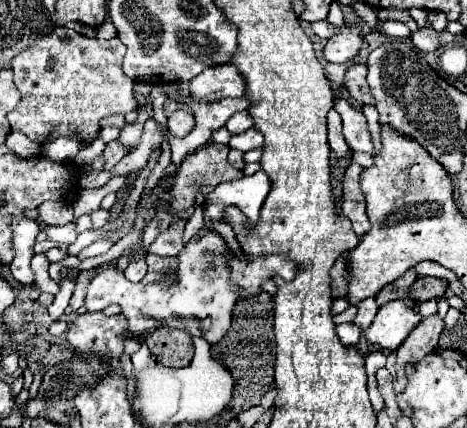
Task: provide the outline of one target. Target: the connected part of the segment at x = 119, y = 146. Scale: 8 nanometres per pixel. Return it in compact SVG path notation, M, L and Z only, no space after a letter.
M110 142L110 144L106 144L106 152L104 152L106 166L114 166L118 162L118 150L124 150L124 148L126 146L122 142Z

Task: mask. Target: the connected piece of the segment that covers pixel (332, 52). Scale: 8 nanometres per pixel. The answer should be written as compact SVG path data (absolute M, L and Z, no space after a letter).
M358 24L342 26L340 32L336 32L334 36L328 38L328 42L324 46L324 58L328 62L338 62L338 64L348 62L360 52L362 42L364 42L364 34Z

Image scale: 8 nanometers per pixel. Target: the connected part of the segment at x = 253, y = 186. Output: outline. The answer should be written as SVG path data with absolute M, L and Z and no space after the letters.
M264 170L244 176L240 180L230 180L218 184L212 192L208 192L204 200L204 224L194 234L200 238L204 232L216 232L212 222L224 222L224 212L230 206L236 206L246 216L246 230L250 230L260 216L260 208L272 188L272 182Z

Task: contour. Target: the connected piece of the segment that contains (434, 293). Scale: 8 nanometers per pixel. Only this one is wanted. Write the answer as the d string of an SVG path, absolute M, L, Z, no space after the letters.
M418 278L410 288L410 298L414 302L424 300L440 300L446 294L448 282L440 278Z

